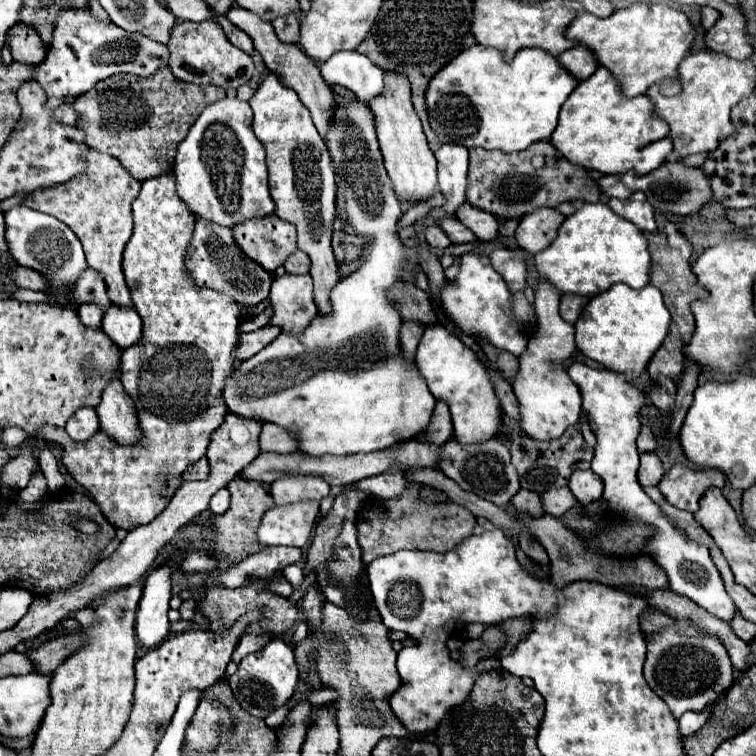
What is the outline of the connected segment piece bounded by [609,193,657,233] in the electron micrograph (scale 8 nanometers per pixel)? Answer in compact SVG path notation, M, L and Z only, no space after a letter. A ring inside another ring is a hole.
M633 193L629 199L619 201L619 199L611 199L609 207L619 213L621 217L625 217L627 221L635 223L641 231L649 231L655 233L657 231L657 223L655 223L655 213L653 207L647 203L647 199L643 197L643 193Z

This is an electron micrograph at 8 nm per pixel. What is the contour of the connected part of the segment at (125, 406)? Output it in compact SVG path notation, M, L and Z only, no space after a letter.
M119 377L109 379L103 389L101 403L97 405L97 415L101 429L111 435L117 443L133 443L139 441L141 433L137 427L135 405L127 393L123 393Z

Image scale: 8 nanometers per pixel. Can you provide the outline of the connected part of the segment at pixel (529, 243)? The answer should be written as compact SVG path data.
M549 207L529 213L519 221L519 227L515 231L515 239L519 247L531 255L543 251L547 245L555 241L563 219L565 219L563 213Z

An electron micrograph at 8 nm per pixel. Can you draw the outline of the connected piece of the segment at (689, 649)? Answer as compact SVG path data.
M675 619L673 625L647 633L647 685L667 703L671 715L679 719L685 711L709 709L733 683L733 665L723 641L695 627L687 619Z

